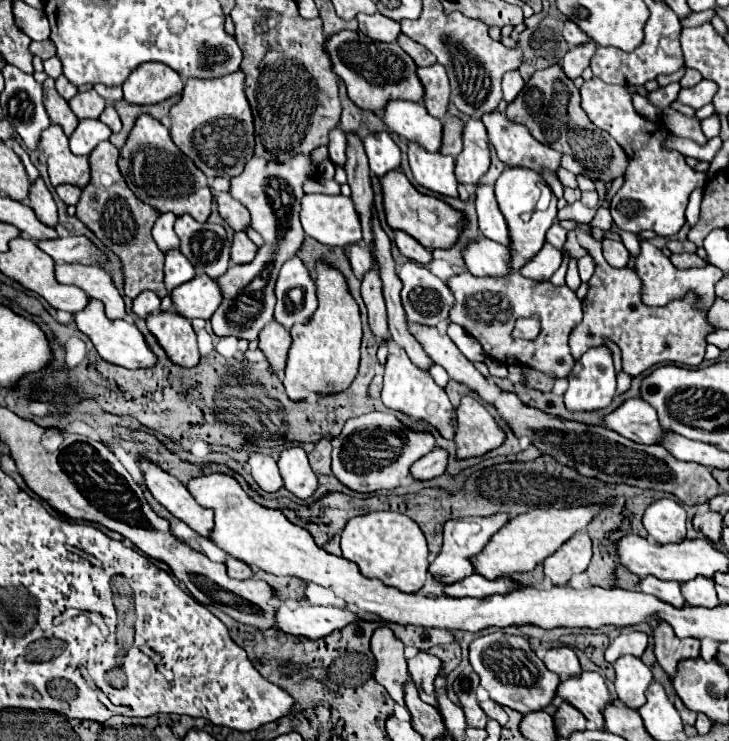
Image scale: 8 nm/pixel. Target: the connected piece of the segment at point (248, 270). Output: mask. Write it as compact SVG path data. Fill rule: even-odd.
M311 154L293 156L291 160L279 164L253 156L239 176L231 178L229 194L239 200L251 214L251 228L263 238L257 256L249 264L231 266L223 276L219 276L219 286L223 288L223 302L211 316L211 326L217 336L235 336L245 340L255 340L259 332L273 320L275 308L275 276L285 260L297 256L303 246L305 232L299 224L299 204L305 196L303 184L319 176L319 168Z

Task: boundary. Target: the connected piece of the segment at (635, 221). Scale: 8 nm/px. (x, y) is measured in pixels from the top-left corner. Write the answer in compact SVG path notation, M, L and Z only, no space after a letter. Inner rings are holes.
M591 78L581 86L581 104L591 122L609 132L625 150L629 166L625 172L625 182L611 200L611 216L619 230L639 234L643 230L653 230L659 236L673 236L685 224L685 208L689 194L705 186L707 176L703 172L687 166L685 156L677 150L663 148L669 138L665 124L647 120L633 108L632 95L625 86L611 86L599 78Z

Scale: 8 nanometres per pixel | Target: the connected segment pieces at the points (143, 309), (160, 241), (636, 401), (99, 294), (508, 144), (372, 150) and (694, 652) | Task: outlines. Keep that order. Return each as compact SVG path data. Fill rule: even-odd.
M141 292L135 300L133 300L133 312L141 318L145 318L149 312L157 310L161 306L161 298L155 296L155 292Z
M167 212L167 214L159 214L153 226L153 238L157 242L157 246L165 252L169 248L177 248L179 246L179 238L173 232L173 222L175 222L175 214Z
M629 398L619 404L611 414L603 416L603 424L641 444L657 444L663 436L655 410L641 398Z
M57 264L55 276L61 284L79 286L87 296L101 300L111 320L119 320L127 316L123 296L115 288L107 270L95 264Z
M489 112L481 122L489 132L489 142L495 146L497 156L507 166L525 166L535 172L541 172L543 168L555 172L559 168L561 154L537 142L525 126L507 120L503 112Z
M375 132L363 140L365 152L369 156L371 172L381 178L391 170L397 170L401 164L401 150L389 136L389 132Z
M659 624L655 628L655 656L661 668L673 678L677 666L685 658L697 658L701 642L697 638L677 638L669 624Z

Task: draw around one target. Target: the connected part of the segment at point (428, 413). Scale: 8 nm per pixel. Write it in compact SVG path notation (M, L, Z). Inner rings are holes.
M401 350L397 356L389 356L387 364L385 364L385 374L383 374L383 394L381 400L387 408L391 410L401 410L405 414L409 414L415 420L427 420L429 424L433 424L445 438L453 438L455 434L455 426L453 426L453 406L449 396L445 394L443 388L439 388L429 372L423 372L421 368L415 368L415 364L411 364L411 360L405 356L405 352Z

